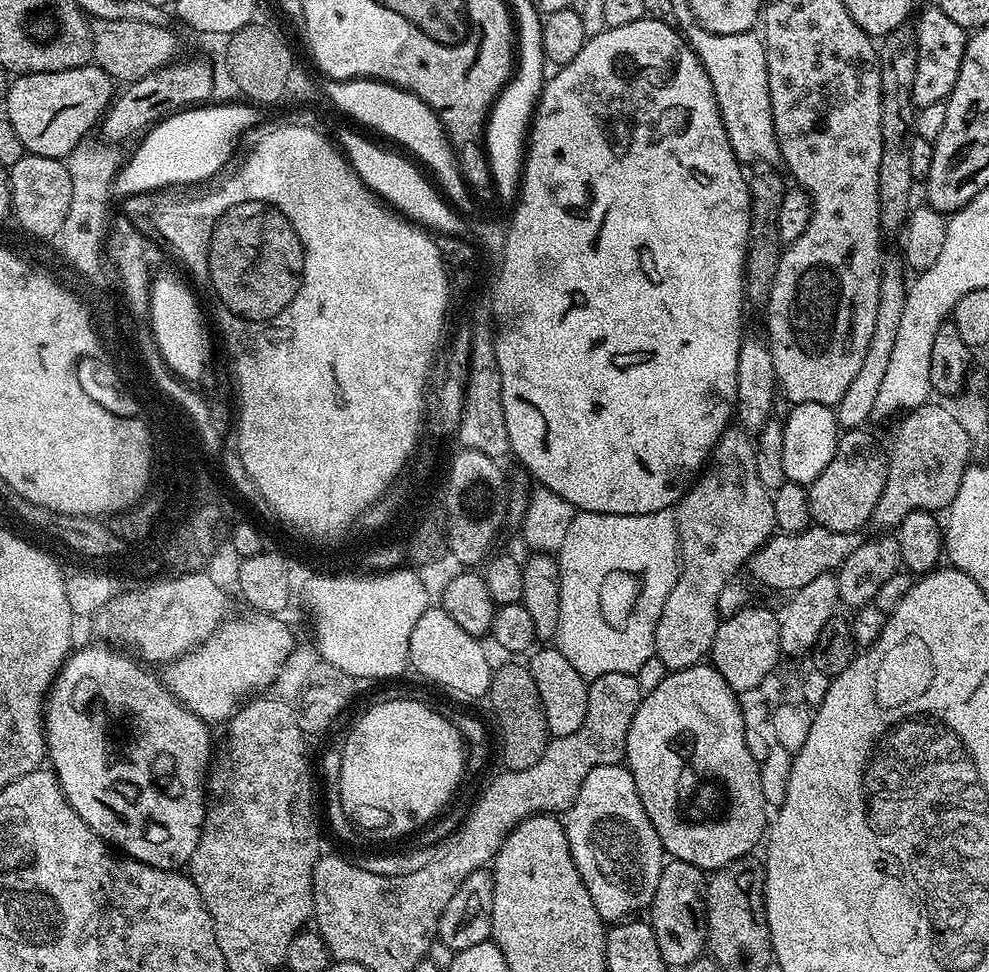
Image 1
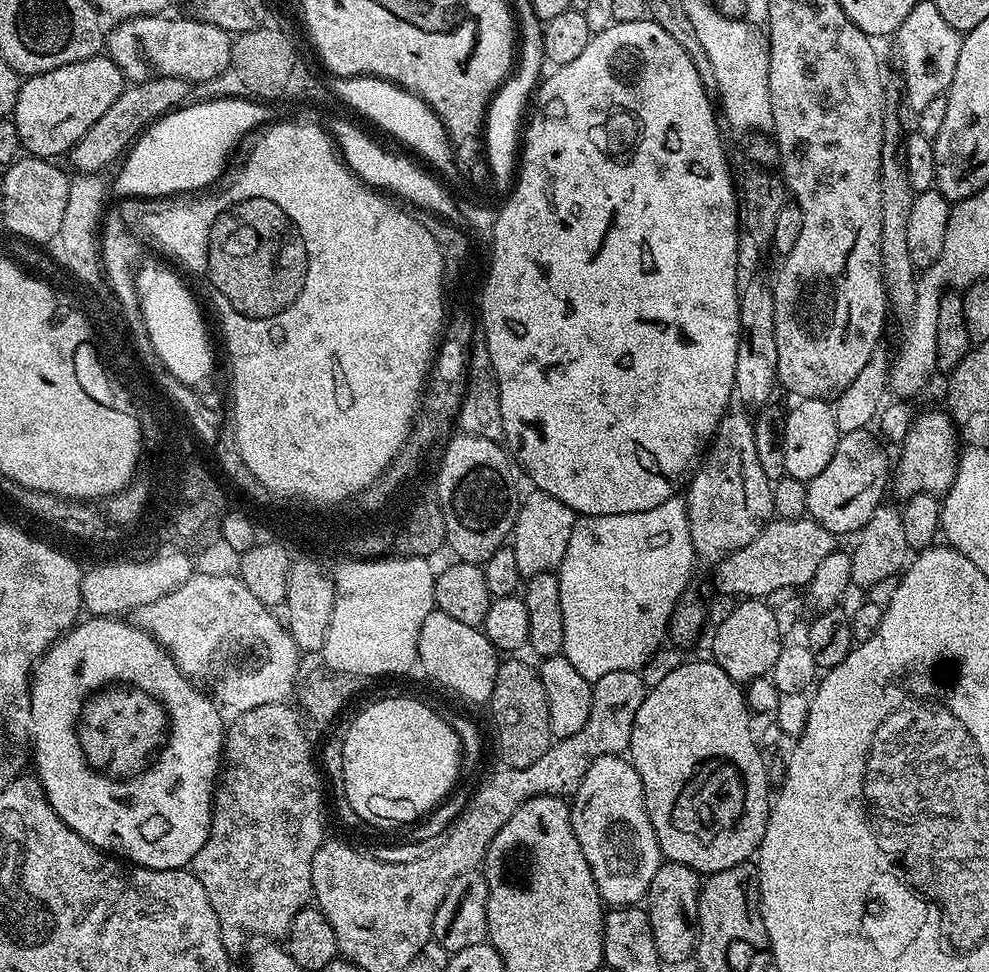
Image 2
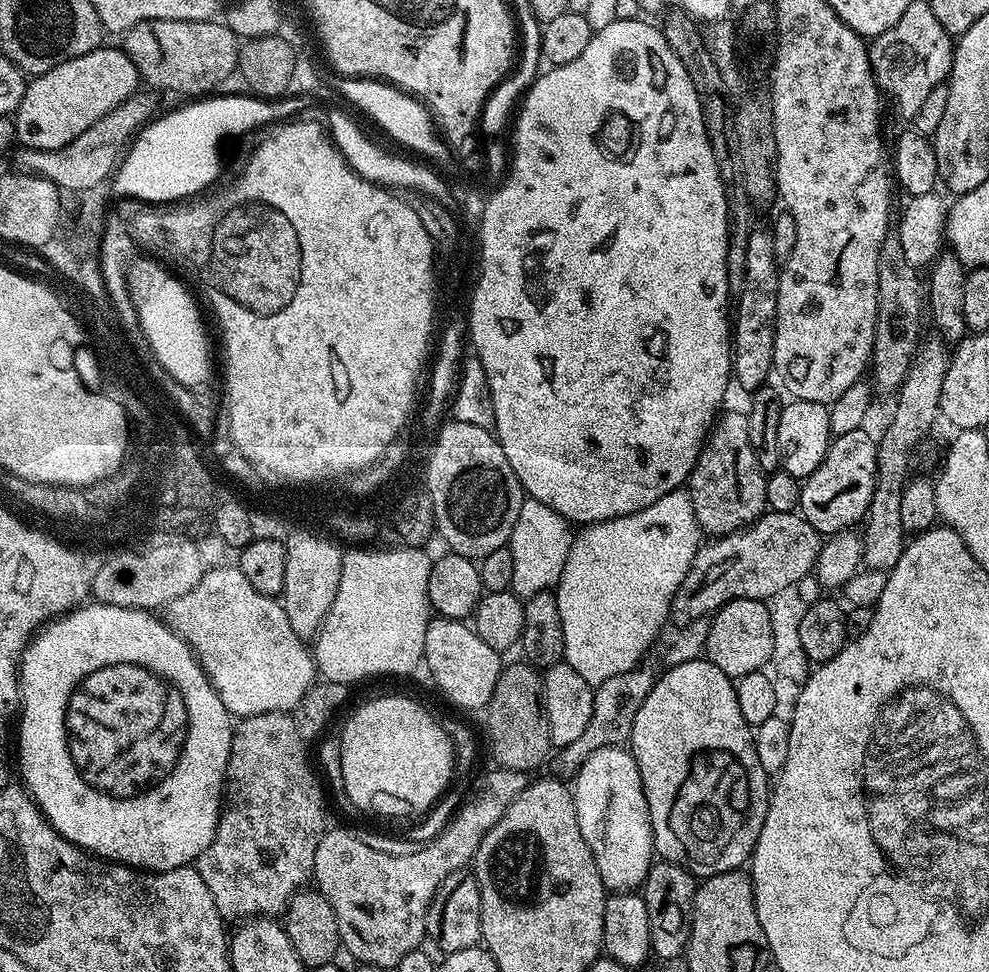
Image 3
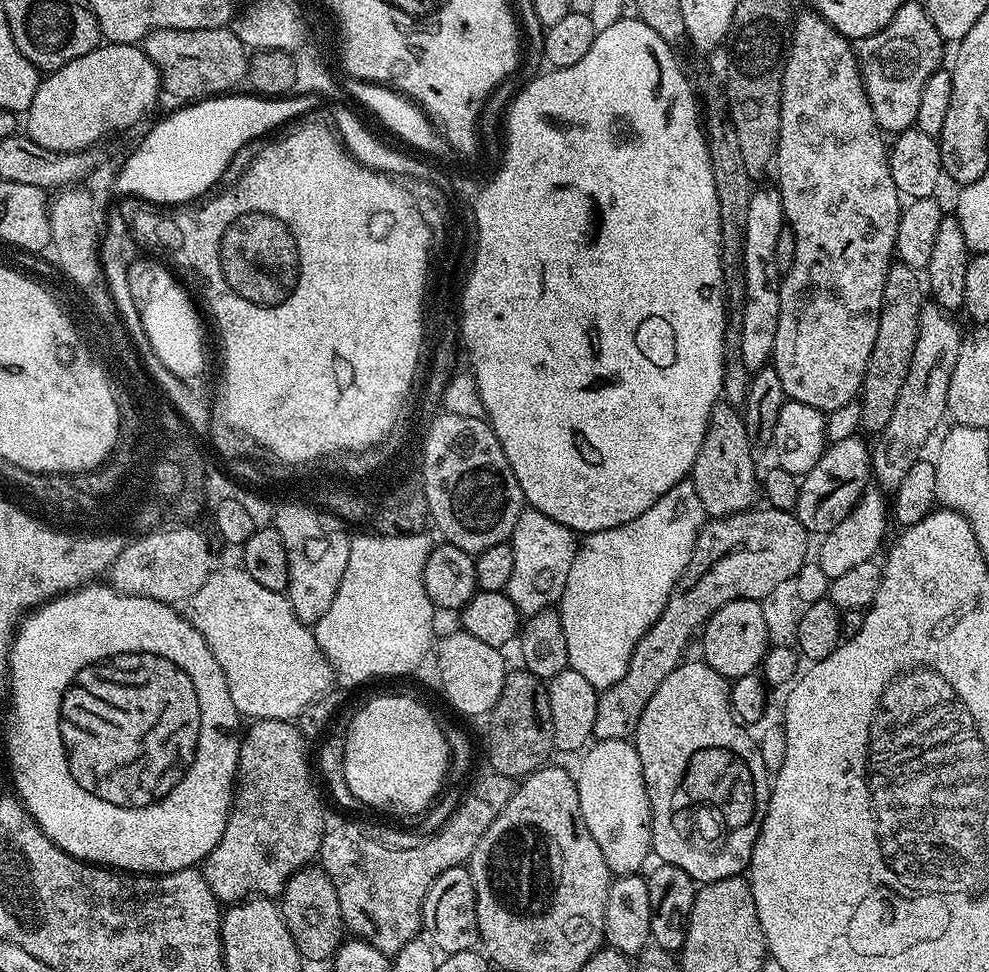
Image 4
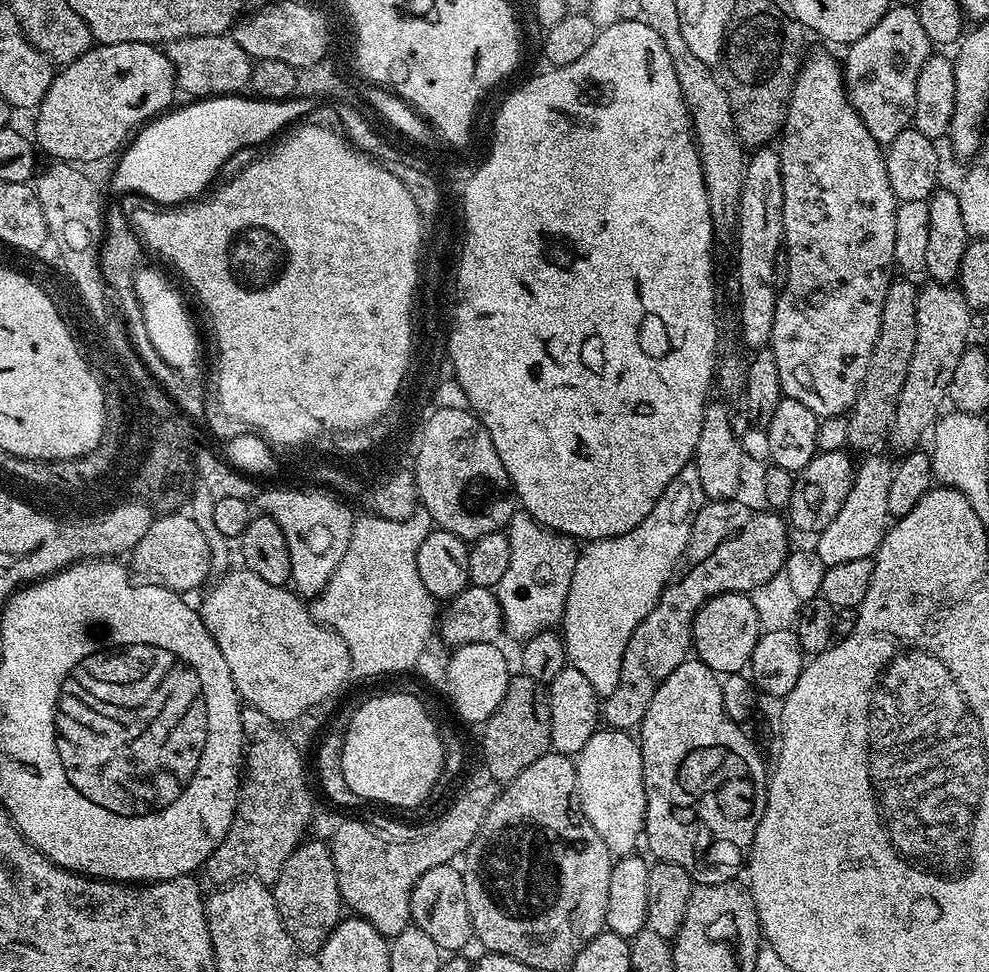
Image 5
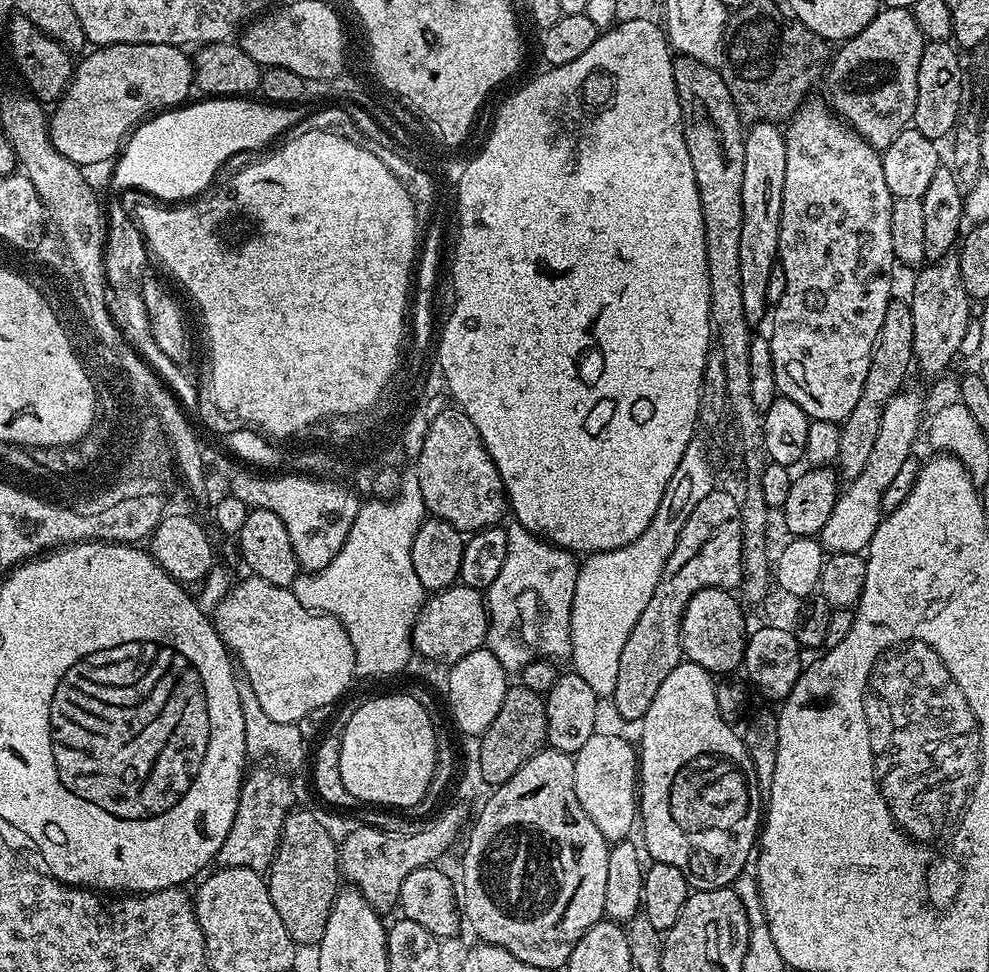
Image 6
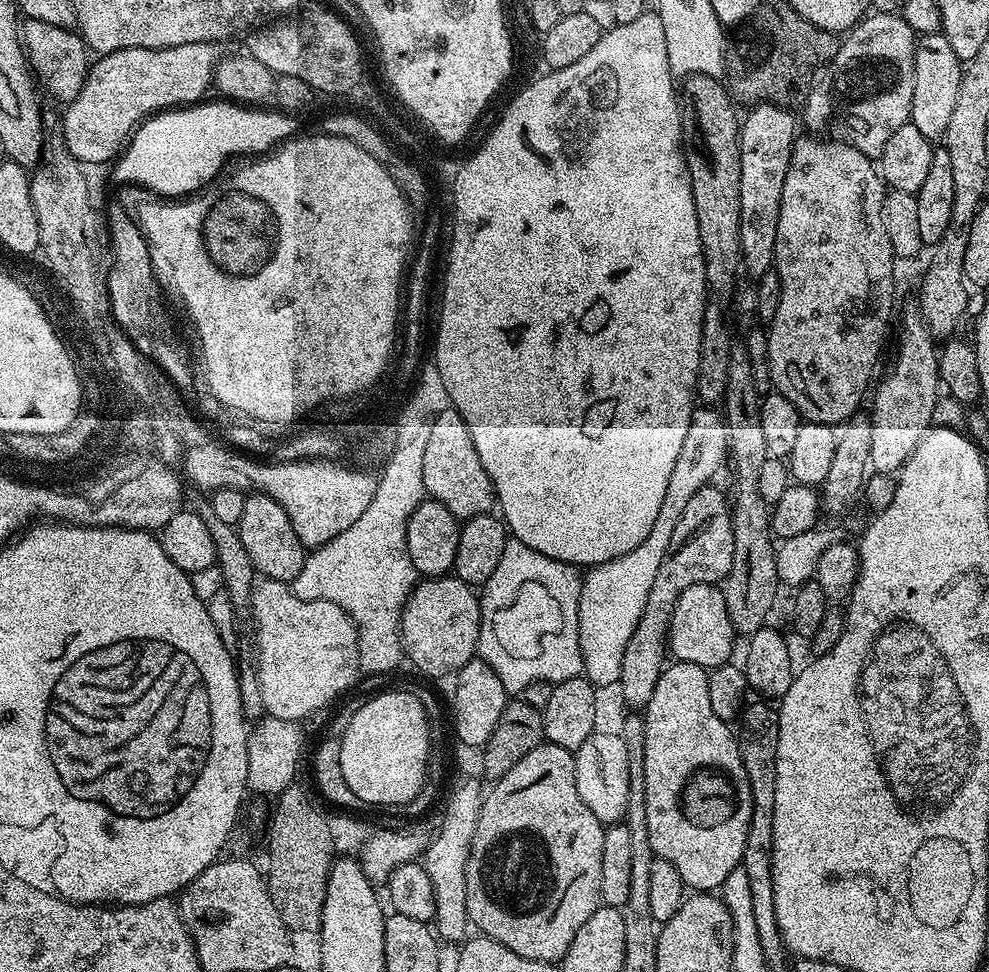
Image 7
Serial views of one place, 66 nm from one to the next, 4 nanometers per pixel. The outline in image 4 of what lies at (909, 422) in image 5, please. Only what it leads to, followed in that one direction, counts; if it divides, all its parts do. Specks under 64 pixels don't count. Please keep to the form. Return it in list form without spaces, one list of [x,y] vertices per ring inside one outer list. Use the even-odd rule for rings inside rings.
[[[925,303],[920,311],[920,325],[918,326],[918,342],[914,342],[914,358],[910,358],[910,370],[906,370],[906,382],[902,382],[902,391],[898,393],[898,402],[894,402],[894,414],[890,414],[890,422],[875,437],[876,445],[871,445],[872,476],[875,483],[885,493],[895,492],[898,482],[906,478],[910,466],[914,466],[916,460],[921,459],[924,443],[932,436],[936,423],[945,419],[947,413],[947,386],[950,384],[950,376],[954,364],[958,359],[959,344],[962,337],[962,329],[955,324],[953,313],[945,308],[939,308],[936,303]]]

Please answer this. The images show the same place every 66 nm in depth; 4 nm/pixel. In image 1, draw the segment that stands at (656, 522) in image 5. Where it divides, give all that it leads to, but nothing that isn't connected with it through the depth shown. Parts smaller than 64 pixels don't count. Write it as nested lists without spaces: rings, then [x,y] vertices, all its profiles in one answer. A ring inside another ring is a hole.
[[[577,511],[570,522],[570,530],[566,530],[566,539],[562,541],[558,559],[560,562],[560,605],[558,606],[558,634],[554,641],[555,647],[559,648],[562,654],[566,654],[570,666],[574,666],[574,670],[578,670],[578,674],[582,674],[589,682],[602,674],[636,674],[642,664],[656,651],[654,636],[658,618],[662,614],[662,608],[666,606],[666,598],[670,598],[670,590],[676,585],[676,579],[680,577],[680,538],[675,511],[630,514],[629,516]]]

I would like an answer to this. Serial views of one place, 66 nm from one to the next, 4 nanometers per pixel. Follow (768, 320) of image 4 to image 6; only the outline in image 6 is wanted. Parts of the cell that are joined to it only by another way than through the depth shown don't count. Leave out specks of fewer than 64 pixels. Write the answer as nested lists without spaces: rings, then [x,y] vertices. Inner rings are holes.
[[[753,124],[747,129],[744,145],[746,162],[742,166],[742,247],[738,249],[738,274],[742,274],[742,310],[749,325],[756,326],[769,311],[766,290],[771,267],[778,263],[782,182],[786,182],[786,142],[777,125]]]

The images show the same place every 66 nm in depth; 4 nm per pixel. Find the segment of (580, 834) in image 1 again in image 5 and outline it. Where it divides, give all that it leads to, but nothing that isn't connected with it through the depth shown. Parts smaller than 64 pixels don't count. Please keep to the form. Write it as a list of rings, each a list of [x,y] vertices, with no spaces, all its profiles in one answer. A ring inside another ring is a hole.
[[[597,730],[582,746],[574,763],[576,796],[590,826],[598,830],[598,838],[606,842],[613,857],[633,855],[636,843],[642,840],[646,814],[644,767],[637,737],[624,730]]]

